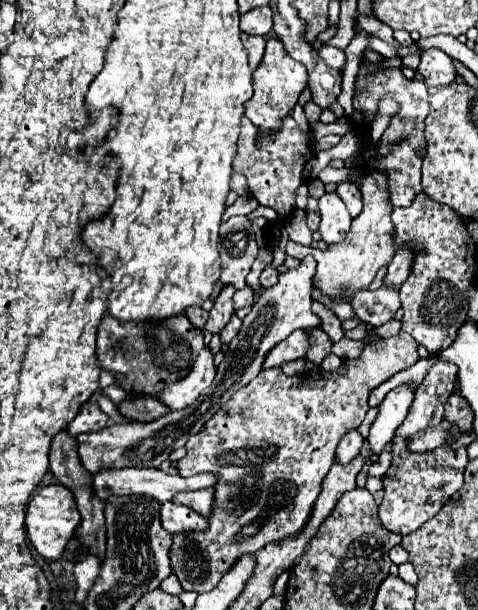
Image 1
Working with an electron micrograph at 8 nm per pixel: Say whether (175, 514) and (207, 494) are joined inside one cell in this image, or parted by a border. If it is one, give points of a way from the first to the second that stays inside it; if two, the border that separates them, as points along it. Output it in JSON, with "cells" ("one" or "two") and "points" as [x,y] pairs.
{"cells":"two","points":[[173,500],[175,503],[190,507],[193,511],[206,518]]}

